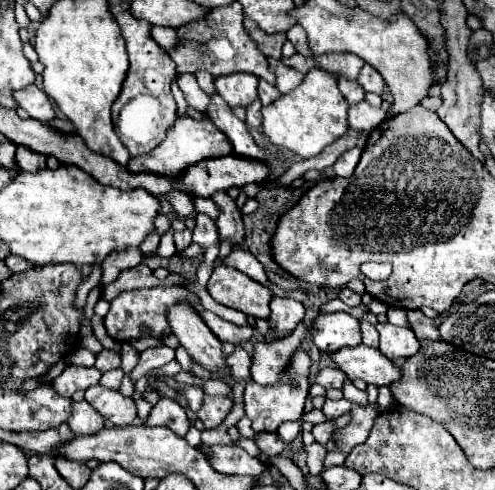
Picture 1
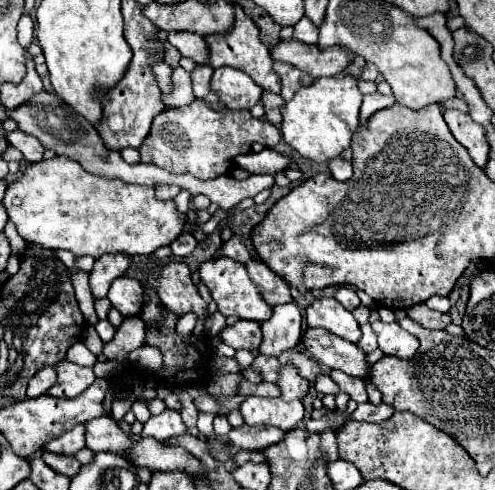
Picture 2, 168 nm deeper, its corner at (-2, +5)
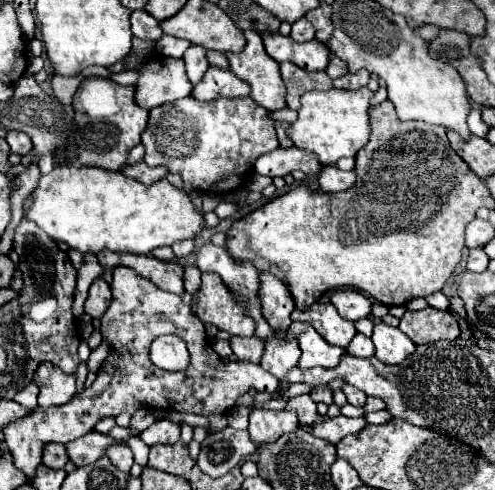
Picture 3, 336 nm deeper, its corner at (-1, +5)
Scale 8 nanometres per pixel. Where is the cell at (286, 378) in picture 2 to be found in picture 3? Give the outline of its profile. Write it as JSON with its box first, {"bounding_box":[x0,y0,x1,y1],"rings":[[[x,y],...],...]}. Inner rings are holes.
{"bounding_box":[287,396,317,426],"rings":[[[311,396],[291,398],[287,408],[299,414],[299,426],[313,426],[317,422],[317,404],[311,400]]]}

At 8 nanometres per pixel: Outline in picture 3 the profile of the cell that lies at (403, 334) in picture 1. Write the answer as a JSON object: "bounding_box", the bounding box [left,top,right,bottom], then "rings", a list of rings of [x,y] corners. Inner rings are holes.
{"bounding_box":[371,322,415,364],"rings":[[[383,322],[373,326],[371,340],[375,344],[375,358],[385,364],[401,364],[415,350],[415,344],[409,340],[409,336]]]}

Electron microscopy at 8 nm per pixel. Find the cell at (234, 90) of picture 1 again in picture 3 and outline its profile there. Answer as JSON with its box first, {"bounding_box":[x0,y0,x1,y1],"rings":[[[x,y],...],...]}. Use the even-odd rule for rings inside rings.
{"bounding_box":[191,66,249,102],"rings":[[[209,66],[201,82],[193,86],[191,96],[203,102],[217,100],[217,98],[243,98],[249,96],[249,84],[239,80],[231,70]]]}

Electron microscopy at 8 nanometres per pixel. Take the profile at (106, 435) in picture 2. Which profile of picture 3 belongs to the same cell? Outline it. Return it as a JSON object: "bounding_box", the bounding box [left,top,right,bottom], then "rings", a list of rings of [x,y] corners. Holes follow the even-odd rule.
{"bounding_box":[107,444,133,474],"rings":[[[121,444],[121,446],[111,446],[107,450],[107,458],[113,462],[113,466],[117,466],[121,472],[129,474],[129,468],[133,466],[133,452],[129,446]]]}

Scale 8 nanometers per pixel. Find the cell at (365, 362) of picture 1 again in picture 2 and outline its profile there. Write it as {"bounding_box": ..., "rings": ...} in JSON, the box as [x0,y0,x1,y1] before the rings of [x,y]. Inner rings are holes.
{"bounding_box":[302,328,372,378],"rings":[[[308,328],[302,340],[320,364],[332,370],[342,370],[348,376],[368,378],[372,364],[360,346],[346,342],[324,328]]]}

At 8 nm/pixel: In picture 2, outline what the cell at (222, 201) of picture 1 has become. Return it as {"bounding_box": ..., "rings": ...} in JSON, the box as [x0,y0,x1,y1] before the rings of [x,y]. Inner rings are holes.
{"bounding_box":[220,234,250,264],"rings":[[[232,234],[232,238],[220,248],[220,256],[228,256],[228,258],[232,258],[232,260],[236,260],[236,262],[242,262],[242,264],[250,260],[248,248],[244,246],[242,238],[236,236],[236,234]]]}

